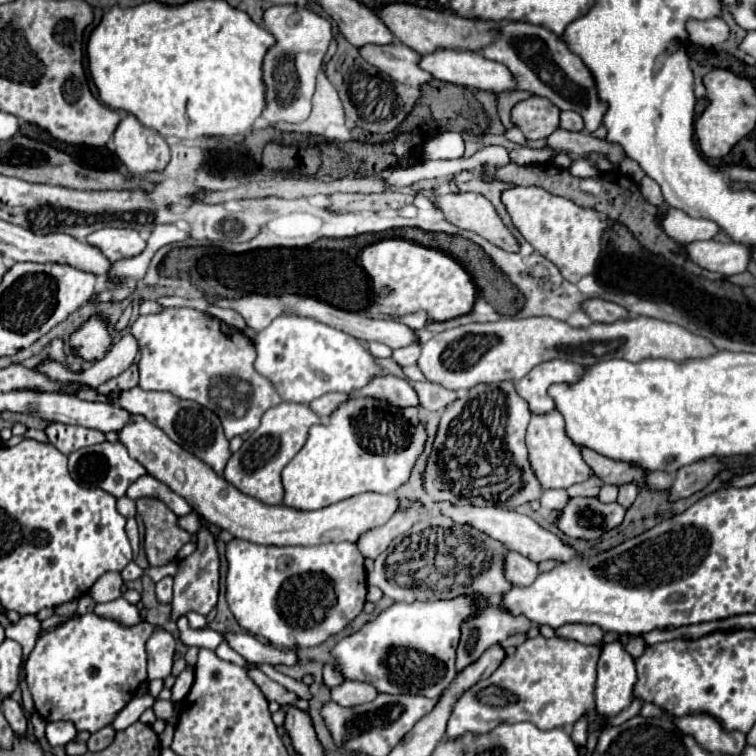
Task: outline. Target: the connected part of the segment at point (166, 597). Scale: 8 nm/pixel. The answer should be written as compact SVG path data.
M165 576L165 578L161 578L159 582L157 582L157 598L161 600L161 602L165 602L165 604L169 604L171 602L171 592L173 592L173 578L171 576Z

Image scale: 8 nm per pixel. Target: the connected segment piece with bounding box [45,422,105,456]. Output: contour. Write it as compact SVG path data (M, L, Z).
M53 422L51 426L45 428L45 434L49 438L49 442L63 454L71 454L83 446L91 446L91 444L99 444L105 440L105 436L99 430L91 430L91 428L83 428L83 426L67 426L67 424L57 424Z

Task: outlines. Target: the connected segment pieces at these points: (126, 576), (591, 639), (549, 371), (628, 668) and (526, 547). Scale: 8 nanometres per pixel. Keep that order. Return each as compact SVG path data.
M131 561L121 572L124 582L133 581L141 577L145 571L141 569L134 561Z
M565 624L563 628L555 630L555 636L575 640L581 644L593 644L593 646L603 646L603 636L605 632L601 628L591 628L587 624Z
M549 360L535 366L525 378L521 378L515 388L519 396L529 402L533 414L549 412L555 408L551 396L547 396L547 388L557 382L575 382L583 374L583 366L571 364L565 360Z
M621 642L605 644L597 666L595 710L599 716L617 716L631 704L633 686L637 682L635 662Z
M421 500L421 502L423 502L423 506L427 508L429 514L439 512L441 516L451 518L455 524L461 524L461 526L467 524L467 526L491 536L493 540L499 540L505 548L527 556L533 562L551 560L551 558L559 560L559 562L567 562L573 556L577 558L577 552L571 546L567 546L565 542L561 542L553 532L541 528L535 520L531 520L529 516L517 514L515 510L503 510L503 508L497 508L497 506L485 506L485 508L481 508L481 506L455 506L451 502L433 502L433 500Z

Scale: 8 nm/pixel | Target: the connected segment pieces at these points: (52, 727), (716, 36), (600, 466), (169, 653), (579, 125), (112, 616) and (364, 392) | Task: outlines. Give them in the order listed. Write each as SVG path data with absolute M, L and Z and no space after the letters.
M47 722L47 740L51 746L65 746L75 740L77 728L71 722Z
M707 18L707 20L687 20L687 34L693 44L701 46L717 46L727 40L729 26L721 18Z
M579 446L579 450L581 450L587 466L593 470L593 474L599 476L605 484L621 486L621 484L631 482L631 484L639 486L639 476L643 476L643 470L635 468L635 464L623 464L623 462L605 458L605 456L601 456L585 446Z
M155 630L147 644L147 672L149 672L149 680L155 678L167 678L173 666L173 652L175 652L175 638L169 632L163 630Z
M561 112L559 126L563 130L569 130L569 132L579 132L579 130L583 130L583 118L577 112Z
M117 598L113 602L105 602L105 604L97 604L93 610L97 616L107 618L107 620L115 620L127 628L143 622L137 606L129 604L125 598Z
M389 372L375 376L369 380L367 386L363 386L361 390L355 392L357 396L379 396L379 400L391 400L391 404L395 406L417 406L417 392L409 386L409 382L405 378L393 376Z

